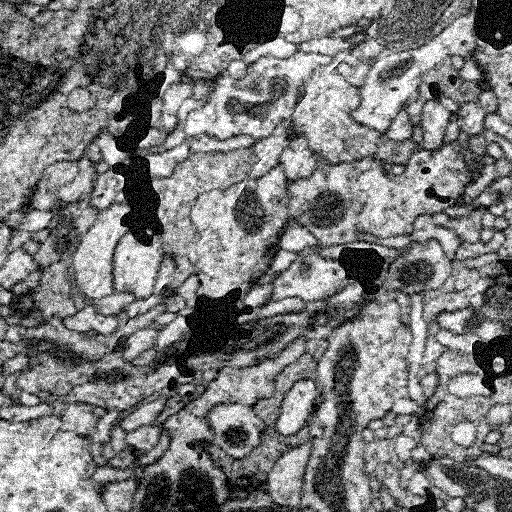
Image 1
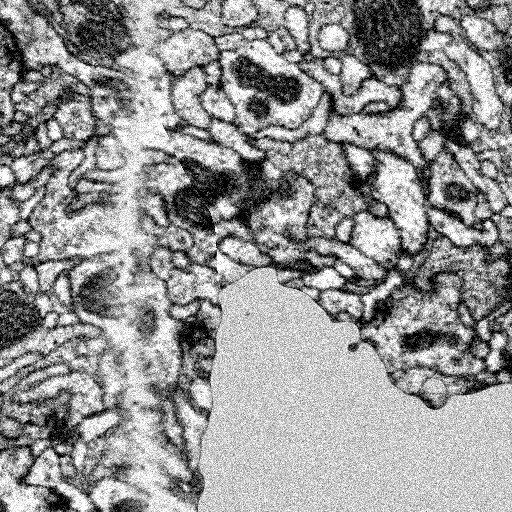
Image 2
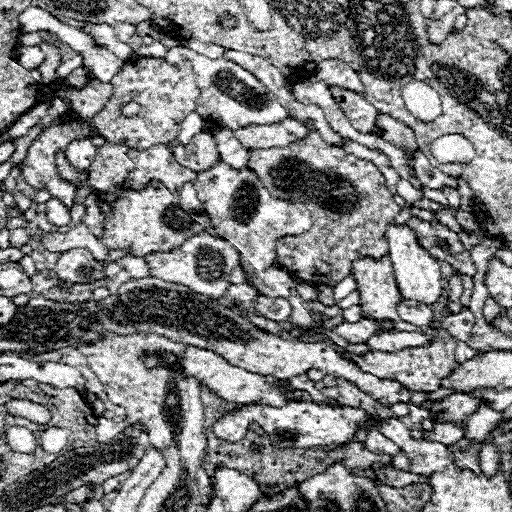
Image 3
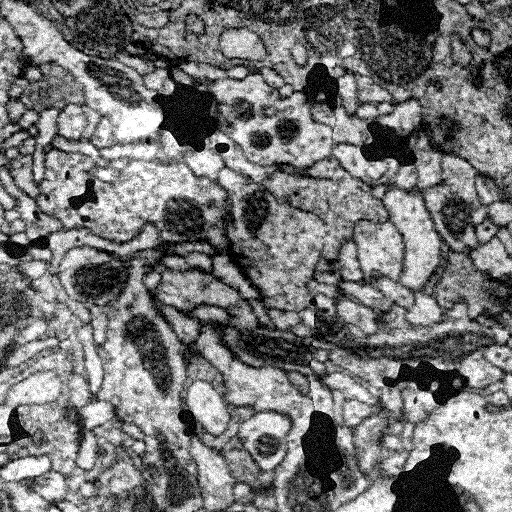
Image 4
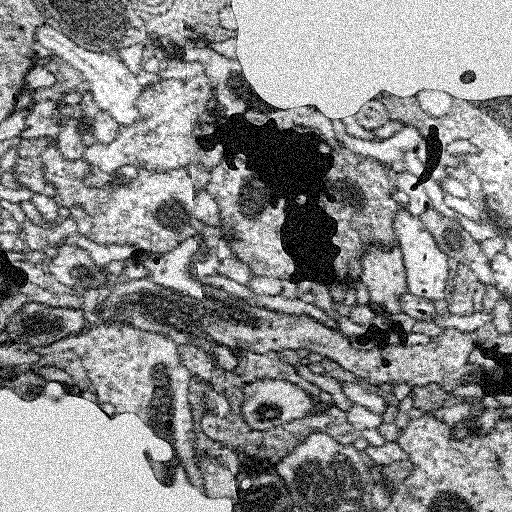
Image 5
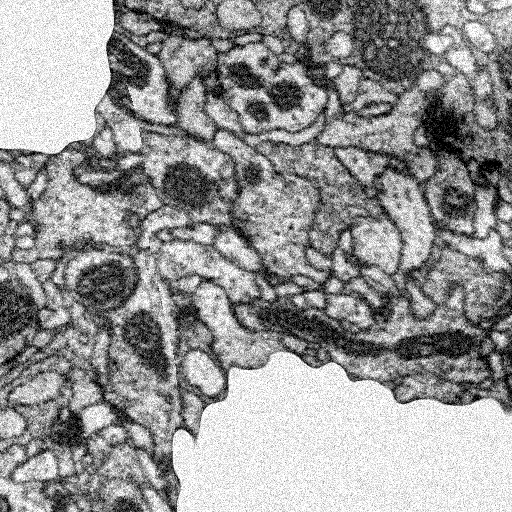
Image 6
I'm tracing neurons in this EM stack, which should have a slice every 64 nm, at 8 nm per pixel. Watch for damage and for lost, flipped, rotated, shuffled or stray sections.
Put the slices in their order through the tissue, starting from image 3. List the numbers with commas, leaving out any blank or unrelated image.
3, 5, 1, 4, 6, 2

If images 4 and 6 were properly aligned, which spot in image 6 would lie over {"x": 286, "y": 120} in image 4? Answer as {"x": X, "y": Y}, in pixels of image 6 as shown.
{"x": 282, "y": 88}

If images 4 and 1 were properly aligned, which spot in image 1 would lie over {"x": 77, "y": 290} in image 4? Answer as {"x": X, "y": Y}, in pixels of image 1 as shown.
{"x": 427, "y": 284}

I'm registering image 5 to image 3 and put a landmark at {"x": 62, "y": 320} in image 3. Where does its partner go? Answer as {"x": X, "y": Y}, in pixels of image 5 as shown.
{"x": 51, "y": 320}

